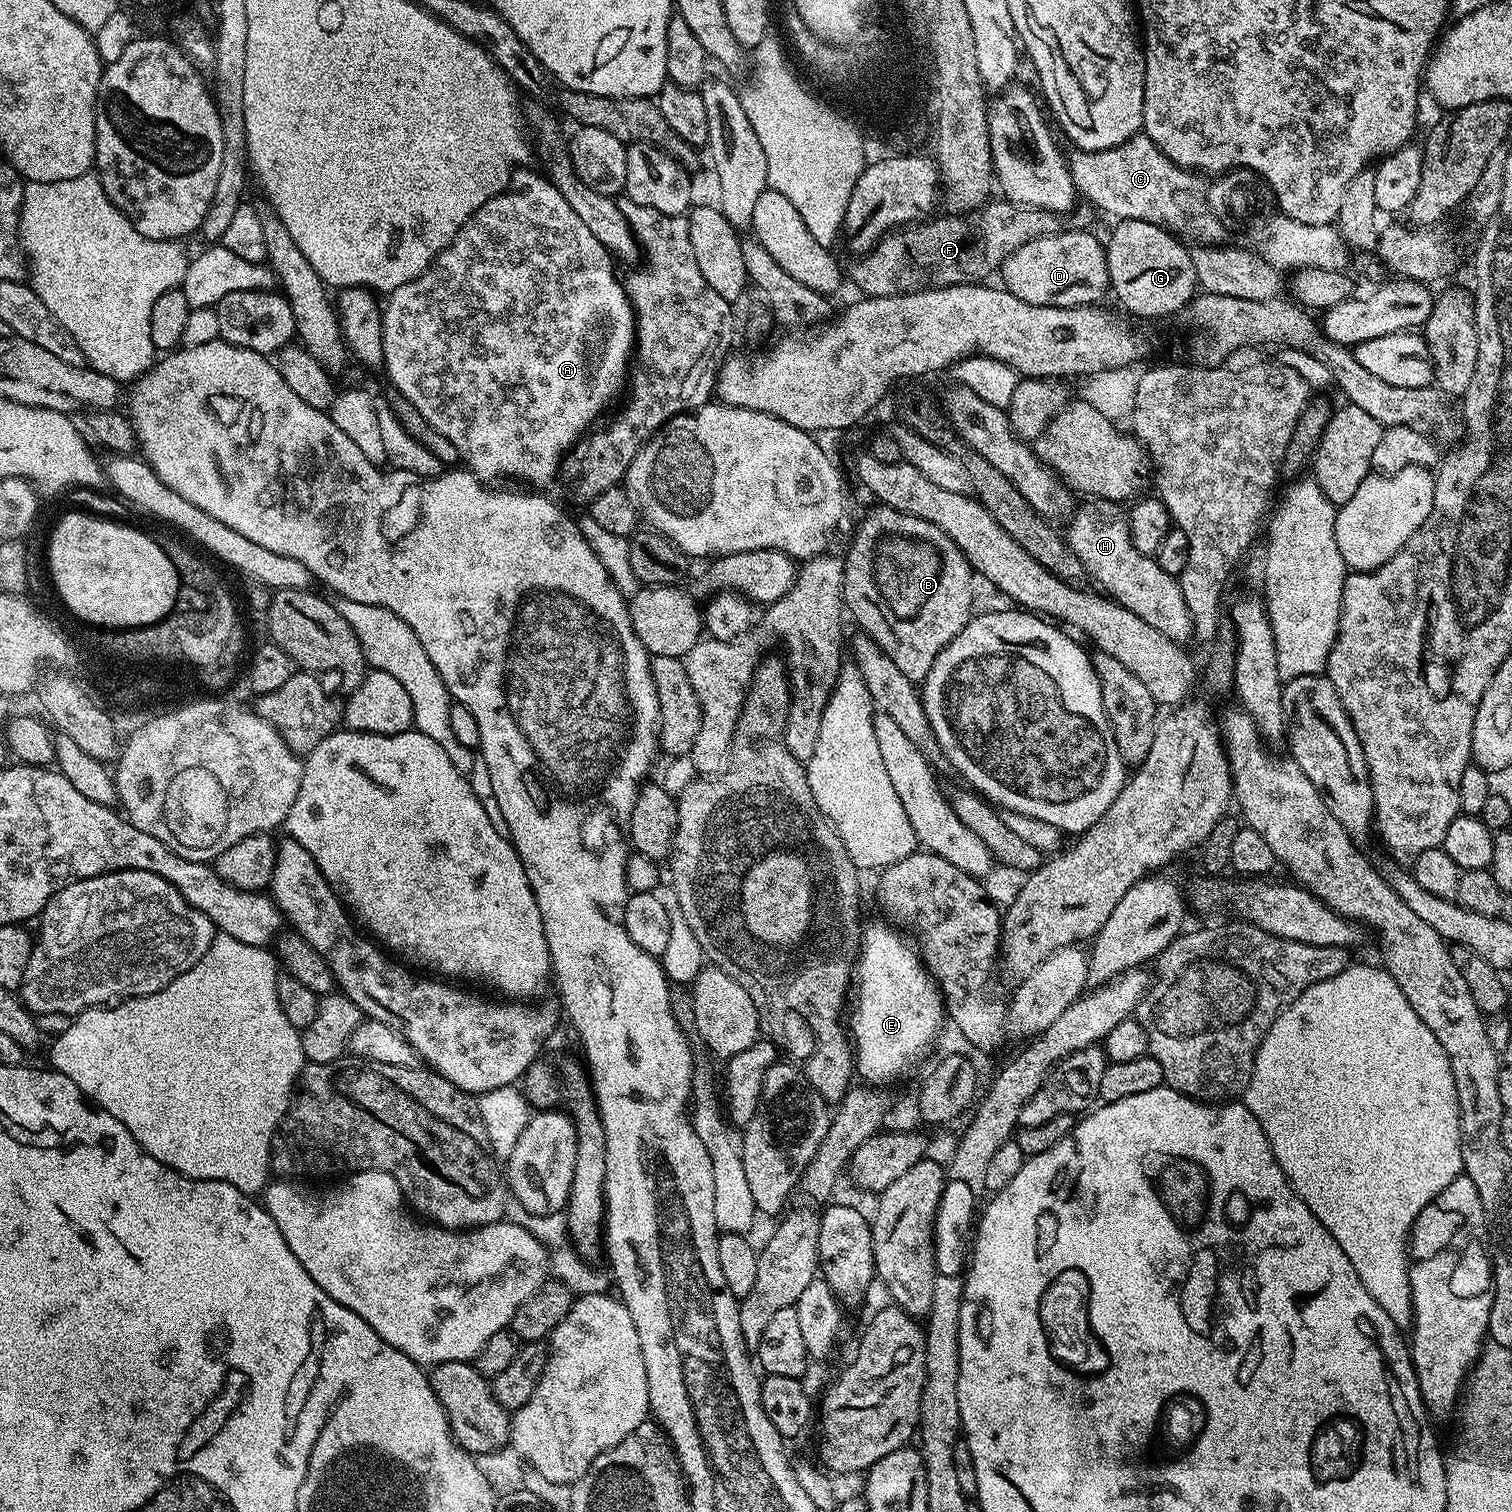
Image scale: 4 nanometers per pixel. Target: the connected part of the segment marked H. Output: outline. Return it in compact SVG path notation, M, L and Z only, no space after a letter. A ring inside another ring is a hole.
M1092 498L1084 503L1077 507L1067 521L1066 539L1084 564L1087 575L1093 576L1111 599L1126 610L1138 614L1142 622L1150 622L1150 626L1166 634L1166 638L1177 642L1191 641L1194 636L1192 615L1186 598L1182 596L1180 581L1166 574L1155 558L1138 550L1132 541L1132 525L1128 523L1127 511L1115 500Z

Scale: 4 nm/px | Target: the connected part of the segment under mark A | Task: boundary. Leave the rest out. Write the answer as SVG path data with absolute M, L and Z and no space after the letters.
M528 170L513 171L510 187L474 210L450 246L435 256L432 265L422 275L387 293L382 304L382 368L388 371L388 380L400 391L399 395L414 405L429 428L442 434L452 443L454 450L460 452L460 460L468 463L465 464L467 471L485 482L496 482L492 480L509 476L512 480L525 480L528 486L540 486L536 484L548 484L557 479L564 456L601 419L599 416L604 407L619 394L620 387L623 384L625 387L634 356L636 313L628 300L628 293L624 291L621 277L616 277L617 265L612 253L598 242L598 238L594 238L594 234L590 234L582 218L574 214L570 202L562 198L547 175L524 171Z

